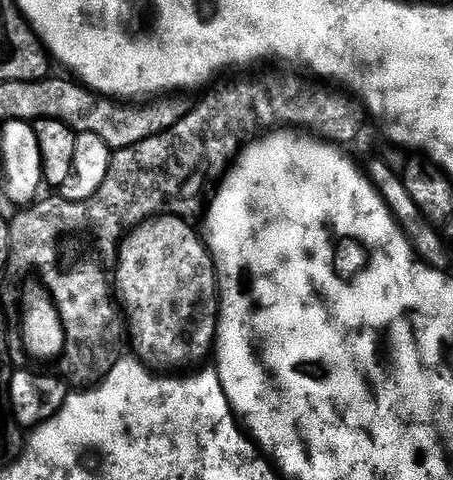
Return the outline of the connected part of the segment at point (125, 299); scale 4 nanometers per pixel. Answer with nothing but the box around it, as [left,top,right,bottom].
[112,214,218,372]

